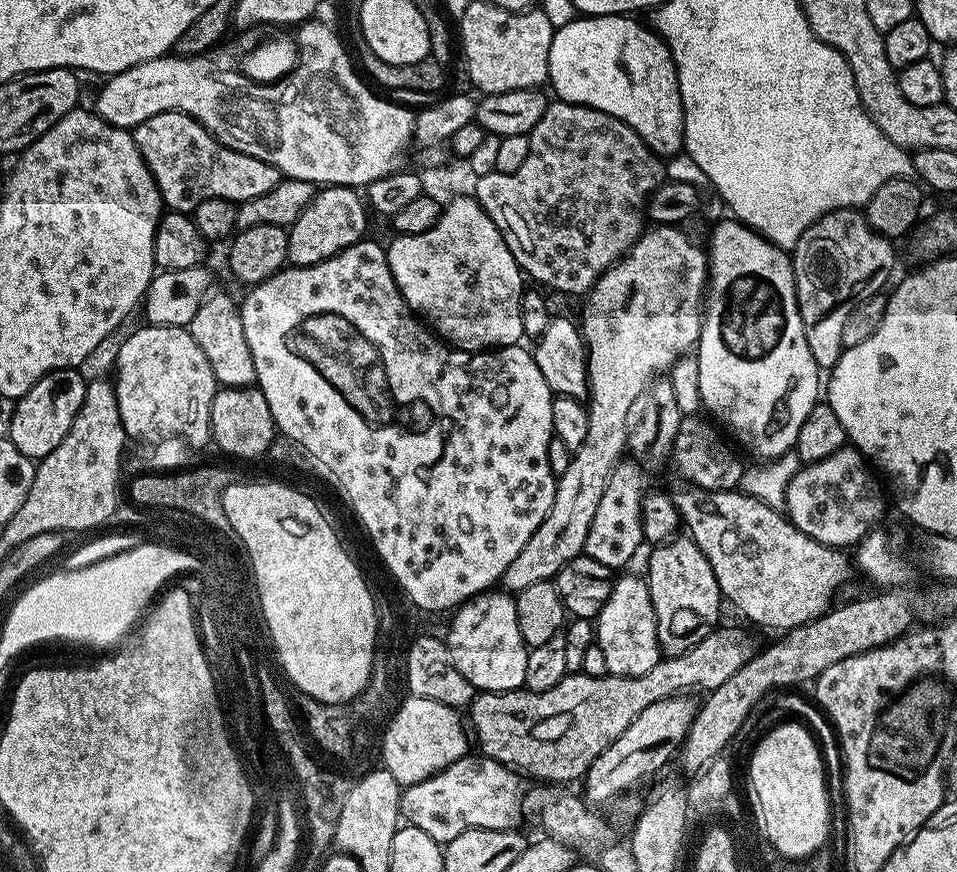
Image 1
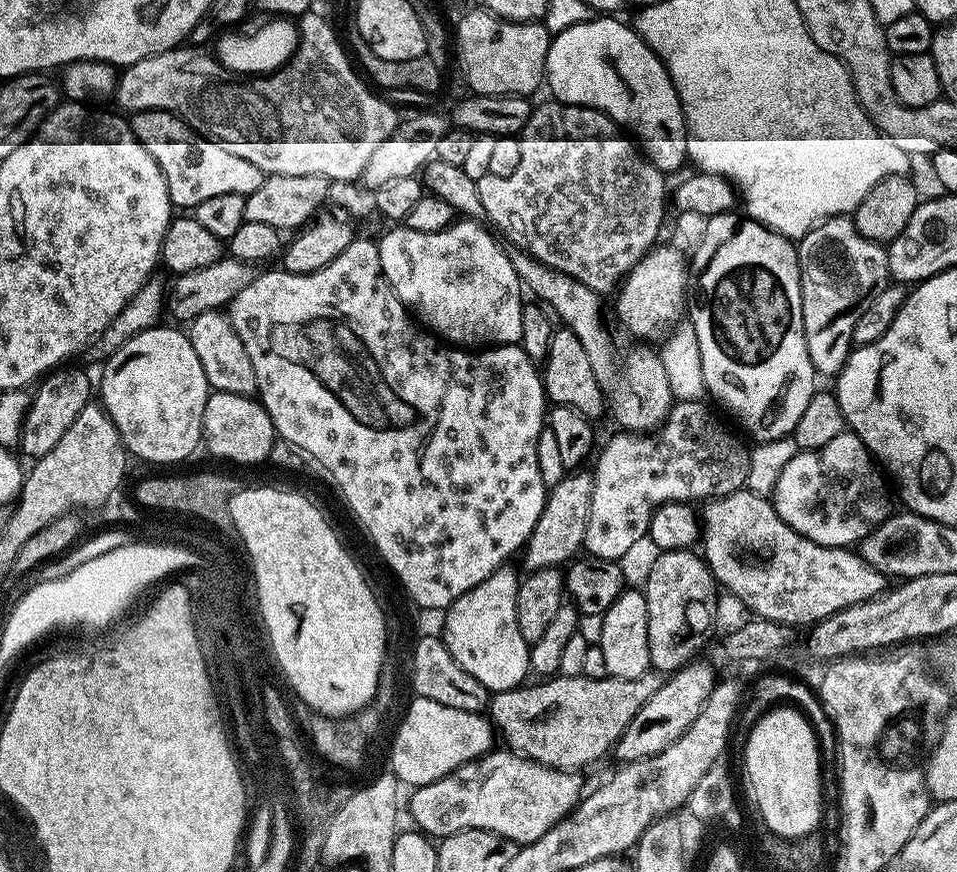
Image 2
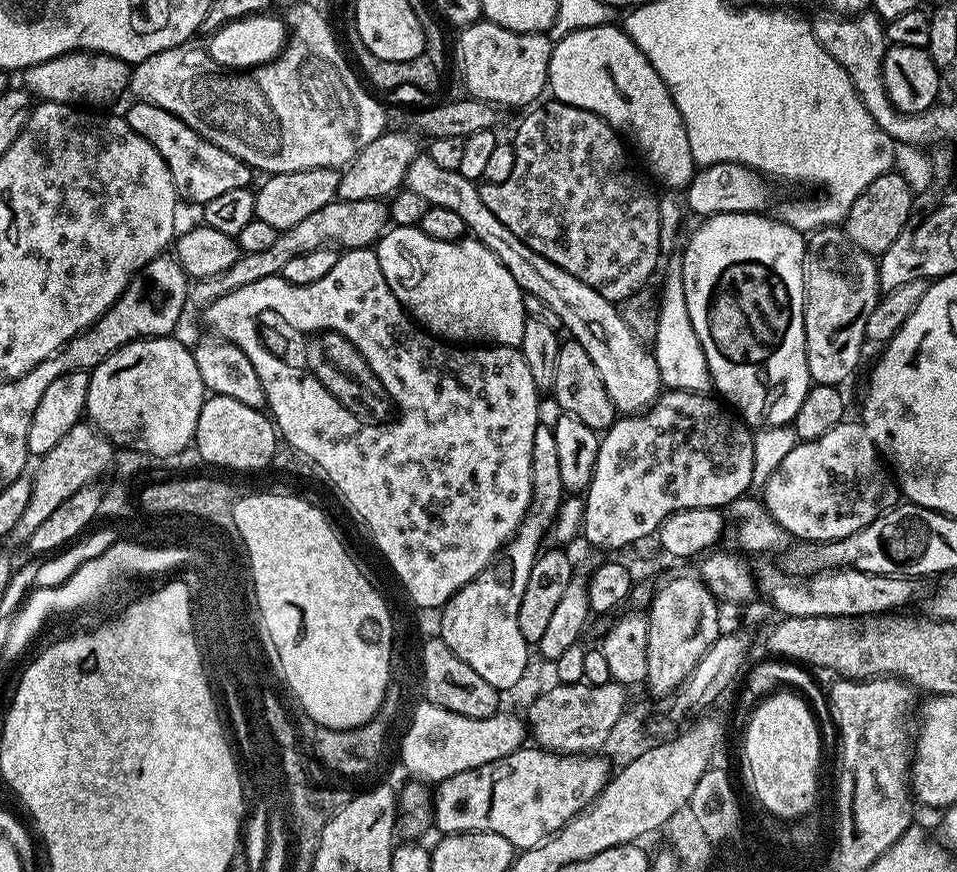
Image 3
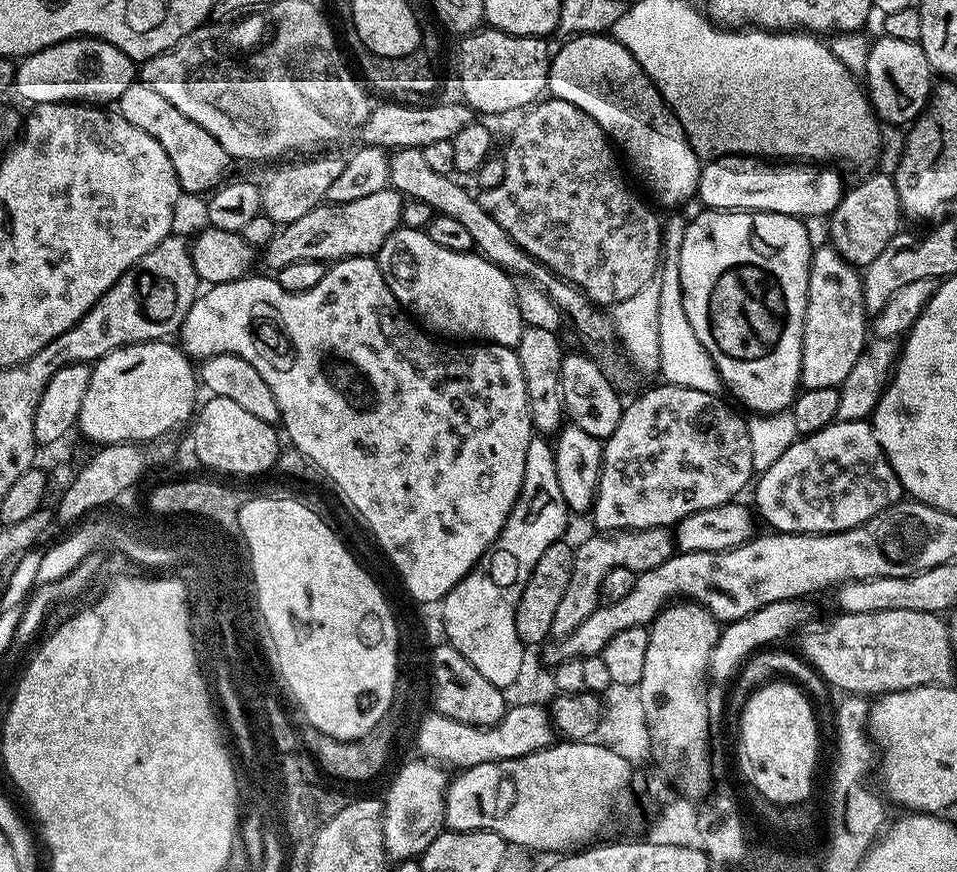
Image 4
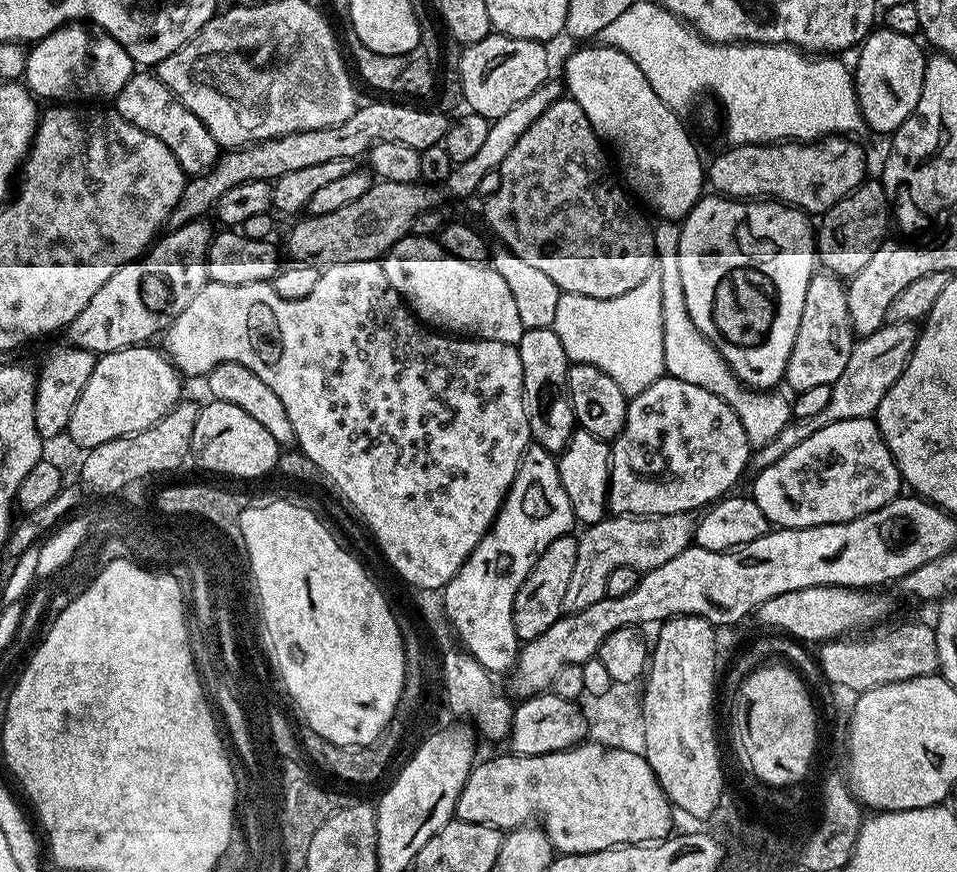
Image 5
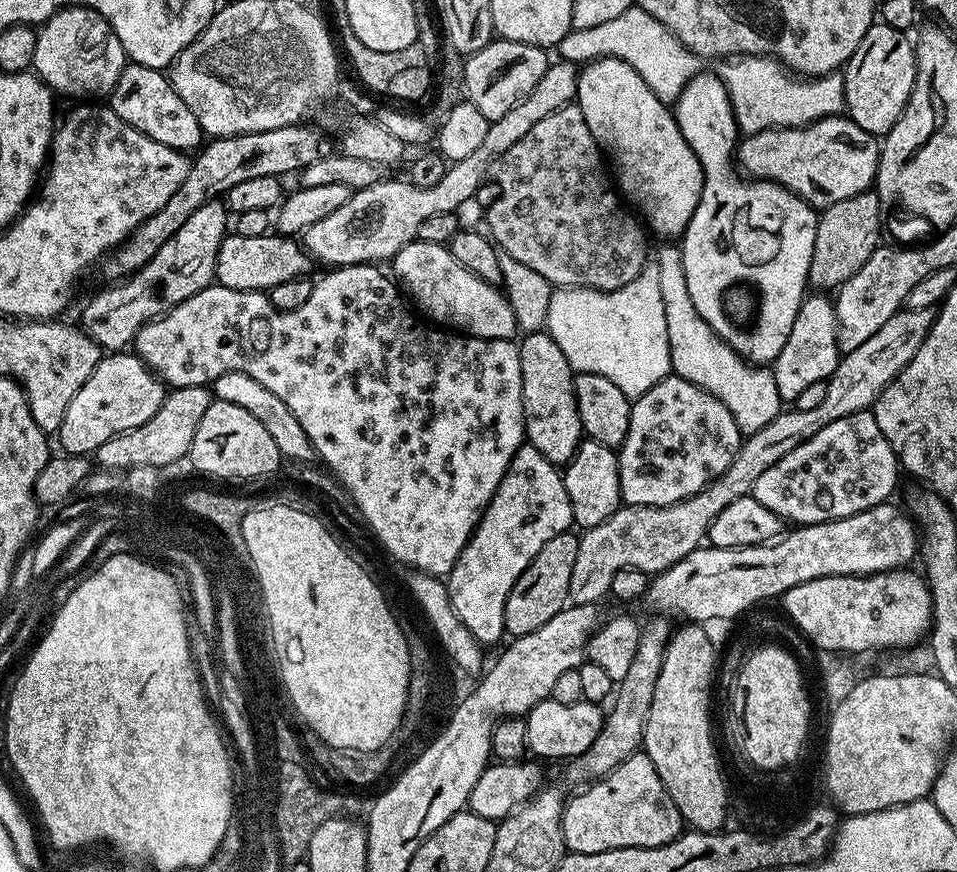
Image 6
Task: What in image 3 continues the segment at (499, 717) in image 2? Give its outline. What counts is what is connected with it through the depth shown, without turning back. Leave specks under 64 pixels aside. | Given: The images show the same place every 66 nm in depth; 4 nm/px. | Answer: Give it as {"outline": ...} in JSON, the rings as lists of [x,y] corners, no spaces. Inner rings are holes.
{"outline":[[[559,682],[553,683],[553,688],[548,688],[544,693],[541,694],[540,697],[537,698],[536,701],[533,702],[532,705],[528,708],[528,716],[526,715],[526,723],[528,725],[528,730],[531,736],[531,739],[535,741],[539,747],[543,748],[545,752],[562,752],[565,754],[596,754],[601,751],[604,747],[604,743],[606,742],[606,738],[610,735],[610,730],[617,725],[618,720],[622,718],[626,711],[626,705],[624,705],[624,692],[626,692],[625,685],[617,684],[615,682],[611,682],[606,685],[592,685],[587,684],[585,682],[581,682],[578,684],[562,684]]]}

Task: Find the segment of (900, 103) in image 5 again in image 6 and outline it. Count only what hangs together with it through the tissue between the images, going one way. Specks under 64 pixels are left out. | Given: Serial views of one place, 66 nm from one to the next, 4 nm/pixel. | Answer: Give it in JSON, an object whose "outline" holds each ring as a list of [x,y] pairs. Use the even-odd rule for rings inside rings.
{"outline":[[[874,22],[866,30],[866,38],[858,42],[858,50],[842,69],[844,77],[844,107],[848,119],[871,136],[882,138],[898,122],[916,77],[916,45],[907,32],[894,30],[883,22]]]}

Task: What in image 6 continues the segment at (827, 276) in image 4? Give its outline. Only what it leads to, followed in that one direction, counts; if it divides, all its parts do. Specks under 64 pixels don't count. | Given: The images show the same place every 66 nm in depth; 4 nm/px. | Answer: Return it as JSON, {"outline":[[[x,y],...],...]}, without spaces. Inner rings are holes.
{"outline":[[[805,295],[804,301],[798,306],[794,326],[790,326],[786,346],[782,346],[778,358],[770,365],[774,382],[778,382],[778,394],[781,401],[796,401],[798,394],[814,386],[814,382],[828,381],[838,366],[842,353],[836,341],[836,306],[829,297],[827,300],[824,296],[827,295]]]}

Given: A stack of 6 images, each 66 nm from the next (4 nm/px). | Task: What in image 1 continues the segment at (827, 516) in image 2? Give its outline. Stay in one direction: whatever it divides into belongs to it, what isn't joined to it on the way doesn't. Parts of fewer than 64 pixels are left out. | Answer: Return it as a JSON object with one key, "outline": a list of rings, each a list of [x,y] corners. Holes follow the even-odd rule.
{"outline":[[[851,446],[842,447],[816,463],[803,465],[788,484],[784,508],[789,520],[823,545],[843,549],[858,544],[881,521],[888,503],[885,489],[880,488],[870,471],[861,453]]]}

